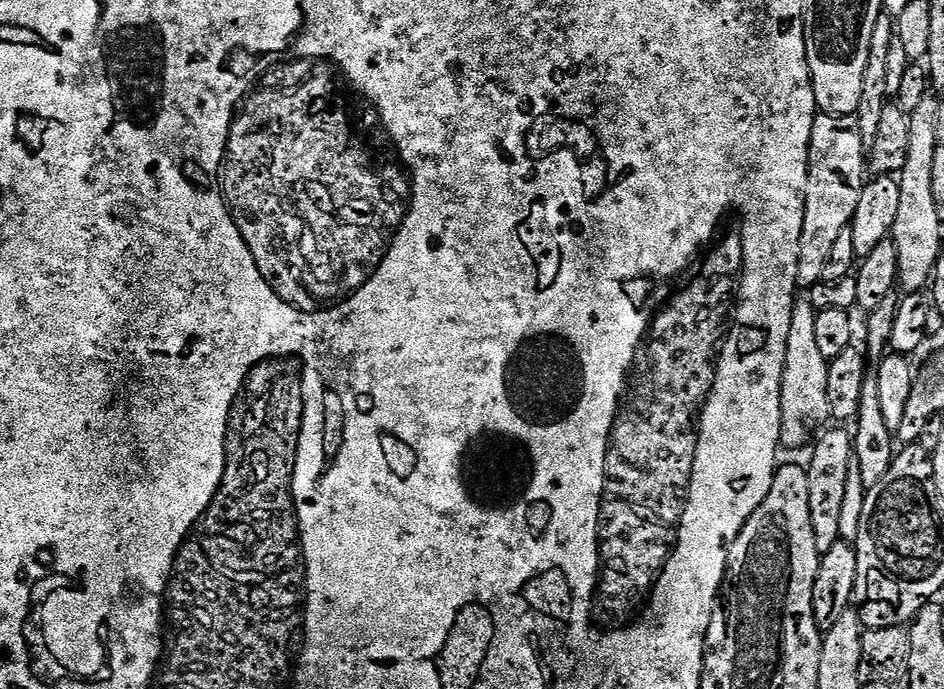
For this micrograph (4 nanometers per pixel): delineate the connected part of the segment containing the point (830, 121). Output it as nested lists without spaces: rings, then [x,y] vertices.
[[[823,110],[817,111],[816,115],[812,117],[812,129],[808,135],[808,197],[804,200],[805,249],[800,258],[800,273],[798,274],[798,285],[804,290],[809,290],[825,279],[824,271],[826,270],[826,258],[830,258],[830,246],[834,246],[838,234],[842,234],[842,230],[851,225],[852,215],[858,206],[858,198],[862,187],[862,175],[860,176],[860,124],[854,117],[855,115],[852,112],[826,112]]]

